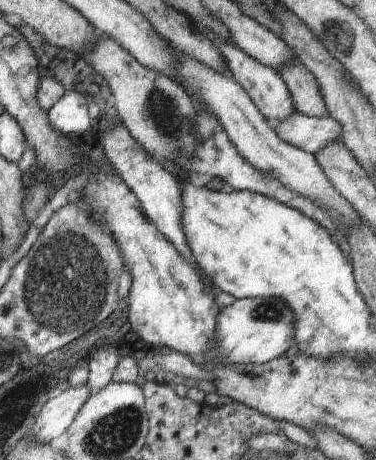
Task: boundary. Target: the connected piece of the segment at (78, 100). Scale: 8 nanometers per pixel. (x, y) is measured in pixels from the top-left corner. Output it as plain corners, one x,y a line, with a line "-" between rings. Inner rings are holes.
67,88
64,96
47,112
50,124
65,135
82,135
96,121
88,115
87,100
73,88

